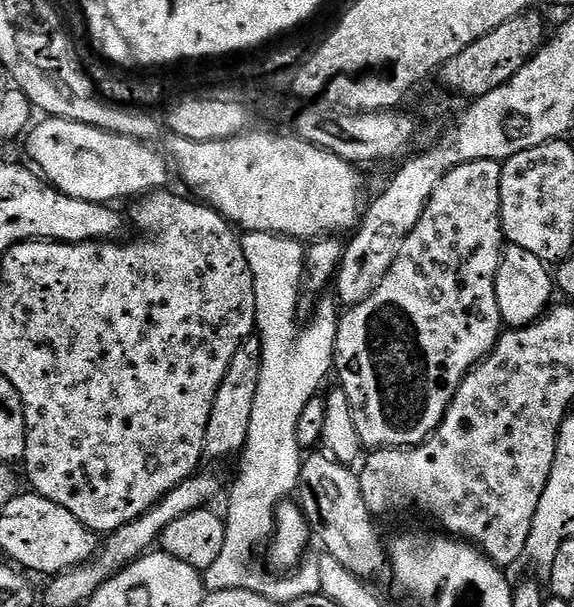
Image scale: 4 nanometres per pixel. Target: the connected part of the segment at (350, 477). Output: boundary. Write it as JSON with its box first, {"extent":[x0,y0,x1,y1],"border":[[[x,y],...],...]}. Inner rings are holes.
{"extent":[298,451,389,579],"border":[[[312,451],[300,462],[298,504],[304,510],[312,536],[327,556],[338,559],[346,571],[361,579],[389,568],[385,544],[376,530],[374,514],[362,499],[362,487],[355,468],[338,463],[323,451]]]}

